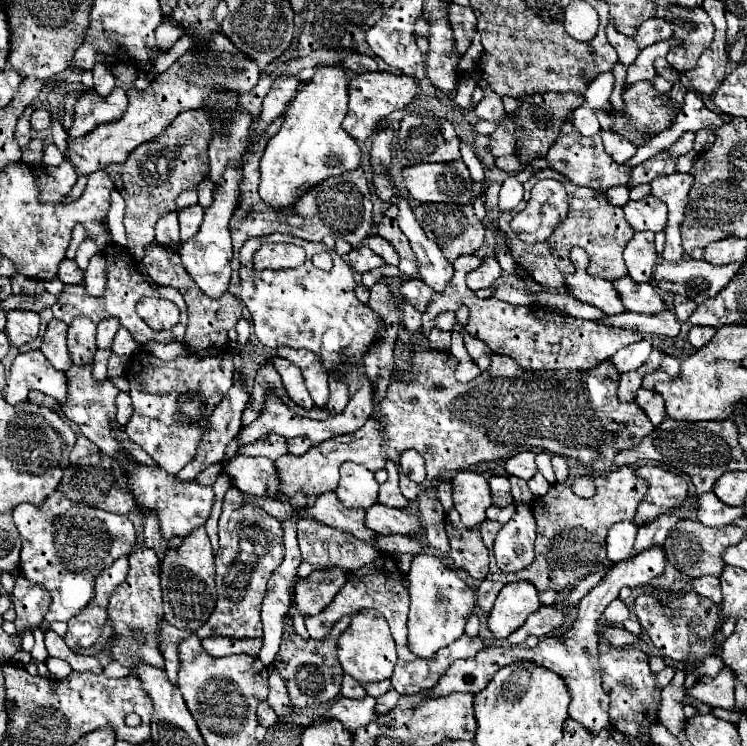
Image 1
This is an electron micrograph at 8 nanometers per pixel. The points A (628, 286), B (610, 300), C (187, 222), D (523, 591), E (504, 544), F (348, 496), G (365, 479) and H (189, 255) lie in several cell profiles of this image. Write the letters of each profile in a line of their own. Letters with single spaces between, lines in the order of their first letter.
A
B
C
D
E
F G
H

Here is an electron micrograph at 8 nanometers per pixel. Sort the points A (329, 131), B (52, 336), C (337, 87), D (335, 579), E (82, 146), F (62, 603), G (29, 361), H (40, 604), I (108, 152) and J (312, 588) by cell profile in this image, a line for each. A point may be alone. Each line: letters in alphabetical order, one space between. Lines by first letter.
A C
B
D J
E I
F
G
H

